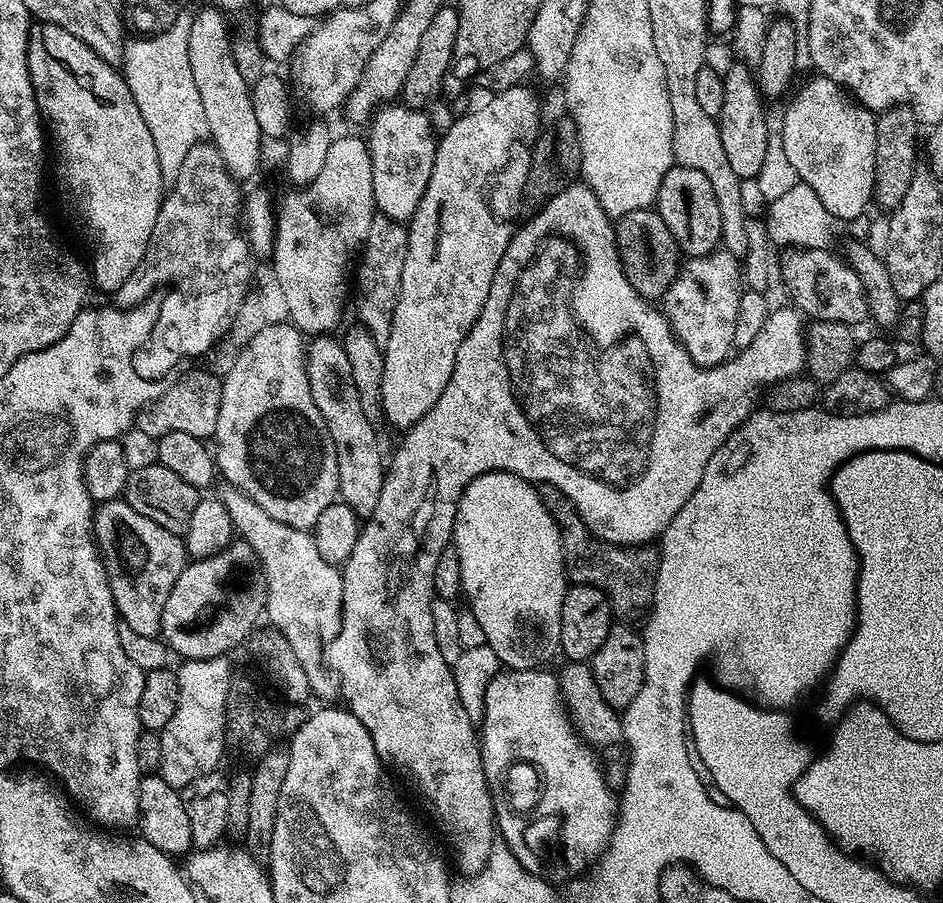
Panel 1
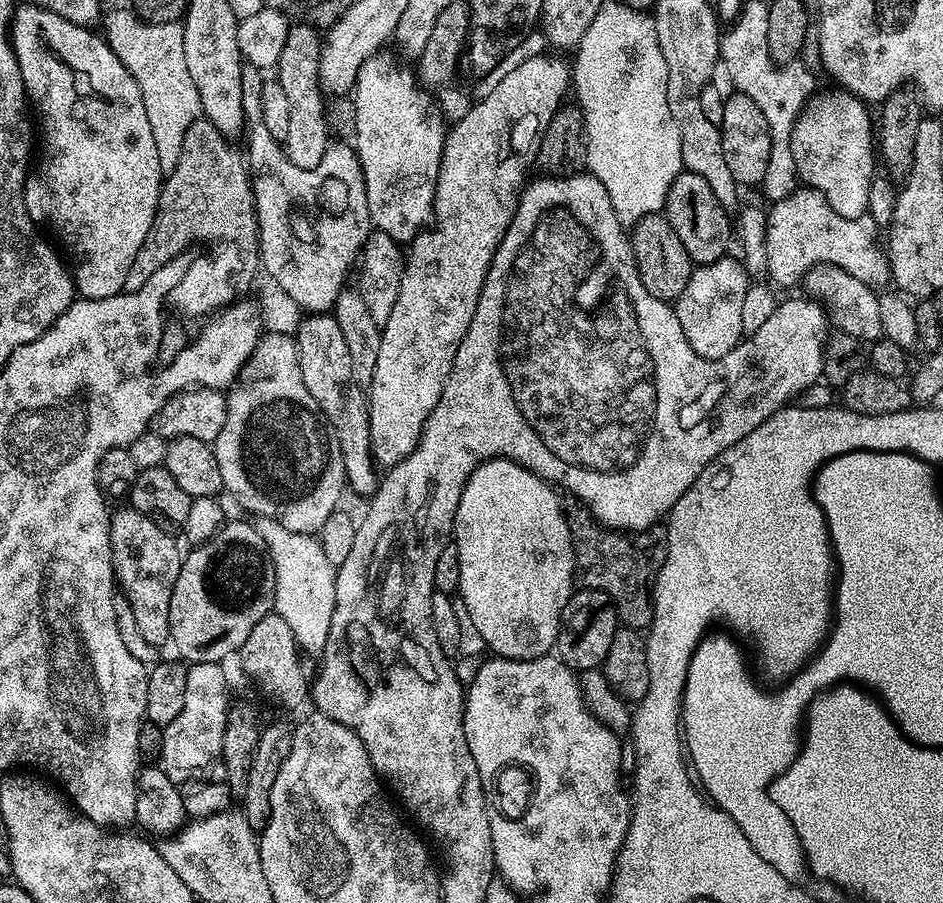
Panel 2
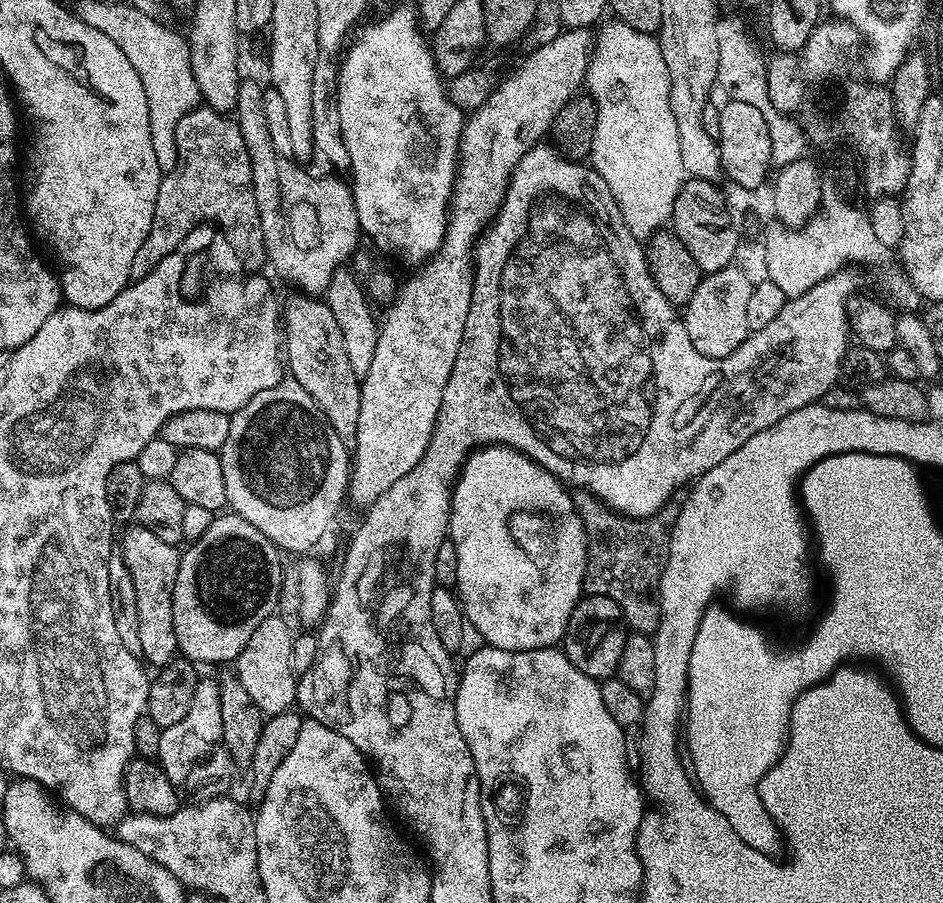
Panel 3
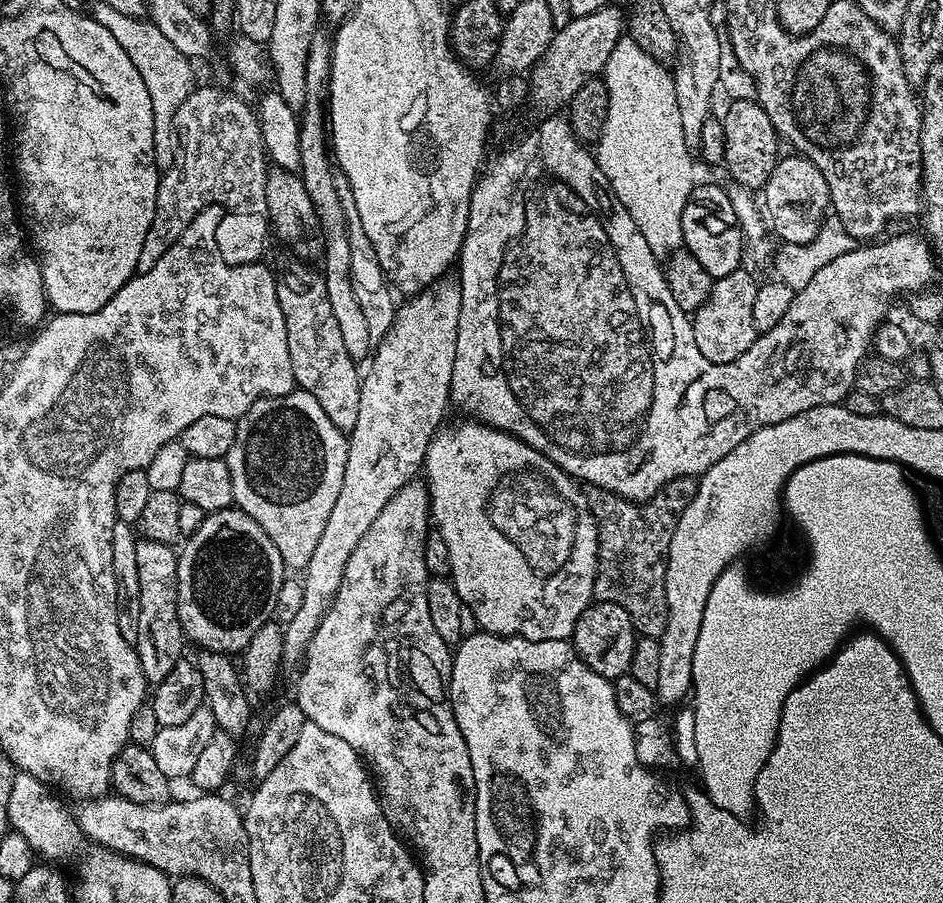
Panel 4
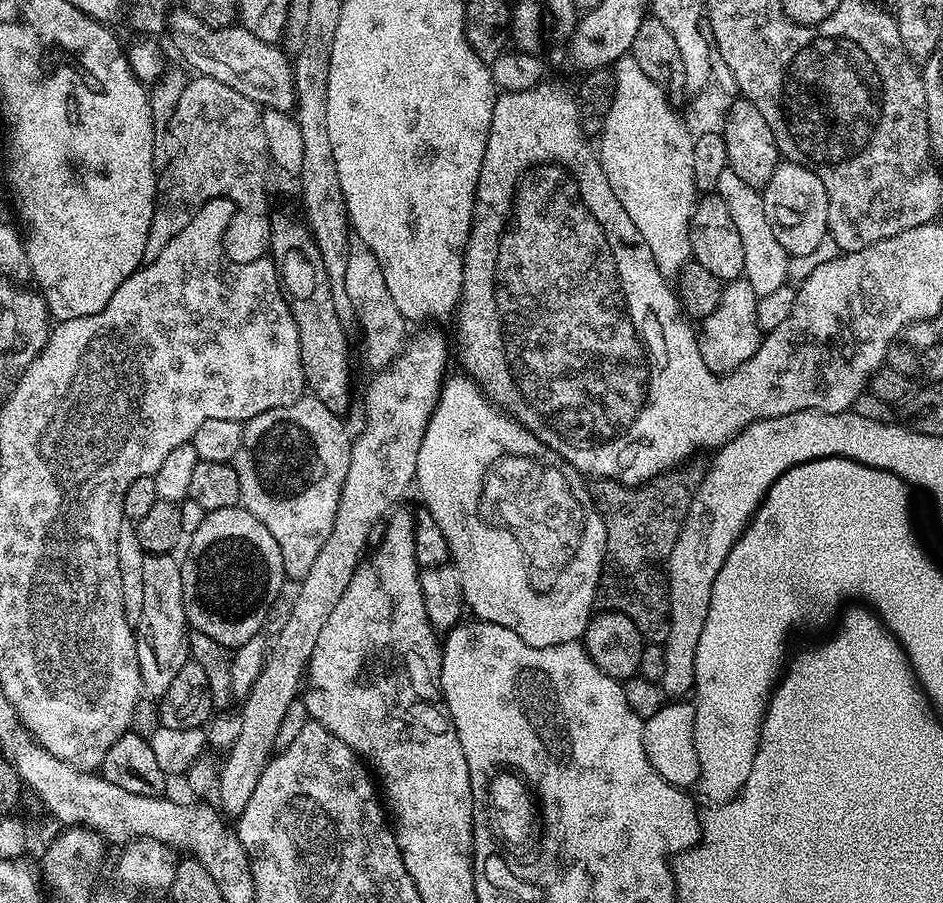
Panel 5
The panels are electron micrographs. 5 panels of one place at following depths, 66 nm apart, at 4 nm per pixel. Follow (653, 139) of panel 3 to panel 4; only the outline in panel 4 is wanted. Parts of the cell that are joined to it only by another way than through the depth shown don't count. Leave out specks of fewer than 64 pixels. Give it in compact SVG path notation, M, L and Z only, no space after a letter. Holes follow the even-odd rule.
M625 34L614 46L614 50L610 50L610 56L606 58L606 66L602 73L602 79L606 90L608 91L608 113L606 114L606 126L602 130L599 140L594 144L594 155L598 166L602 170L602 174L608 180L608 186L612 189L613 196L618 202L622 202L622 206L626 206L626 210L630 214L630 218L634 218L634 222L638 226L638 230L642 230L642 238L646 238L650 250L657 258L667 258L677 251L683 245L682 238L682 210L686 206L686 202L690 198L694 187L694 179L692 180L692 156L690 153L690 145L686 142L686 134L682 130L682 117L678 115L678 98L676 97L676 81L673 73L668 72L663 63L649 54L646 50L642 50L642 46L638 46L638 42L633 40L631 35Z

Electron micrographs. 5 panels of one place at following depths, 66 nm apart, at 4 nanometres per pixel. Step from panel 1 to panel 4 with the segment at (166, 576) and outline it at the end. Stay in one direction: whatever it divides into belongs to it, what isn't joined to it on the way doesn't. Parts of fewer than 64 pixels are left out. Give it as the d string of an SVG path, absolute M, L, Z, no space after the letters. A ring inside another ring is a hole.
M143 538L137 539L136 546L141 609L138 615L138 638L134 647L145 681L155 686L162 682L162 678L166 678L166 674L170 674L170 670L174 670L176 663L185 655L186 637L178 618L178 552L173 545Z

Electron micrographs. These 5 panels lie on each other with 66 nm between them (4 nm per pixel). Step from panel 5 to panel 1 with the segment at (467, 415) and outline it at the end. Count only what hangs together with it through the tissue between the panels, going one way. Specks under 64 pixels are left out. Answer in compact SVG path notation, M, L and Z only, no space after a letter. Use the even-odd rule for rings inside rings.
M487 472L474 482L470 482L464 487L464 493L460 496L460 501L456 507L456 517L452 523L450 533L451 547L455 548L458 554L458 562L462 566L462 596L468 599L468 604L472 607L472 616L476 619L476 624L480 627L483 643L488 644L494 650L501 665L505 669L521 672L531 668L543 669L544 664L552 655L560 652L560 623L562 622L562 602L564 595L568 593L570 581L566 571L566 540L562 535L562 530L554 522L550 510L546 510L544 499L540 496L537 485L531 480L524 480L520 476L515 476L509 472Z

